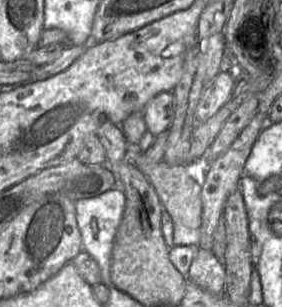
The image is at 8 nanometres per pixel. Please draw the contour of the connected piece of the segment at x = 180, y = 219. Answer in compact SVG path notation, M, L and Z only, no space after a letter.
M128 144L128 158L142 171L155 188L163 209L172 217L174 224L173 242L176 245L197 247L201 236L202 221L202 186L188 173L187 166L171 165L161 160L152 163L146 159L139 146Z

